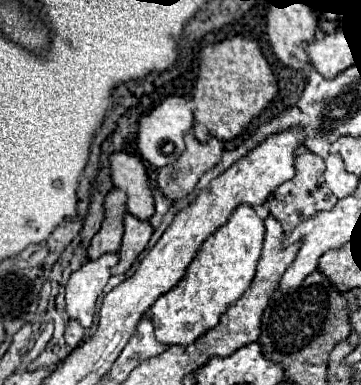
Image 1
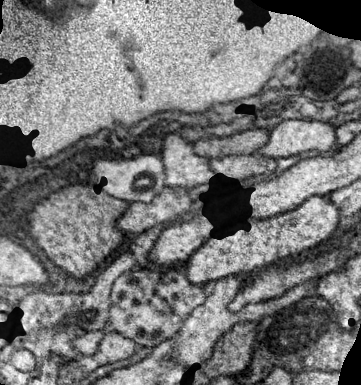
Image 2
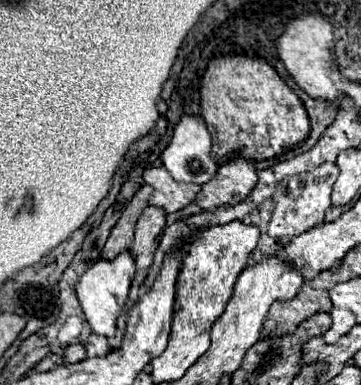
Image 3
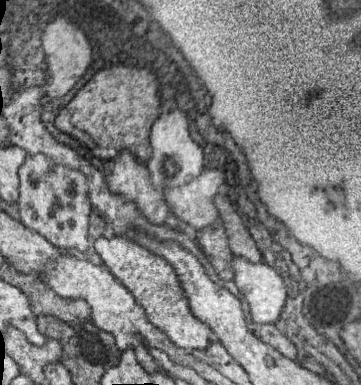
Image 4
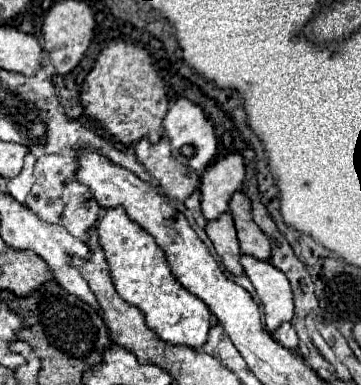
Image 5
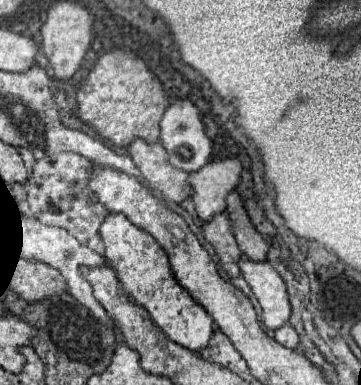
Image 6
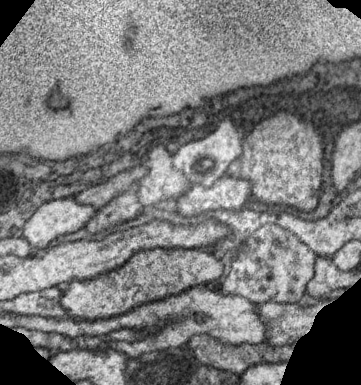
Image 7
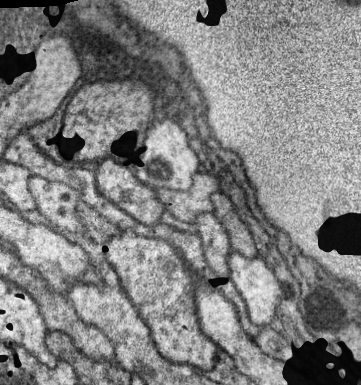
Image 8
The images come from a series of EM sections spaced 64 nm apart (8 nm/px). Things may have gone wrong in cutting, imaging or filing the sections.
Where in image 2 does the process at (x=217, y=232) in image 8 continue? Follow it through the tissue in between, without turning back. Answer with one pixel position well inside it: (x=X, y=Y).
(x=229, y=170)

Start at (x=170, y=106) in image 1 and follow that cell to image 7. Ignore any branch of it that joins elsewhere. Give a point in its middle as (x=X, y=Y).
(x=202, y=161)

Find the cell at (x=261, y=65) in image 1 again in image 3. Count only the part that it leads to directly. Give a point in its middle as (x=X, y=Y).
(x=247, y=114)

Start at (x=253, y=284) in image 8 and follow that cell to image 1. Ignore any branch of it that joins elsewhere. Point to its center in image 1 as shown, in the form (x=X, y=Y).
(x=83, y=287)

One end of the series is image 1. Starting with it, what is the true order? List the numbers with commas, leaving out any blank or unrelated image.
1, 5, 6, 2, 7, 4, 3, 8

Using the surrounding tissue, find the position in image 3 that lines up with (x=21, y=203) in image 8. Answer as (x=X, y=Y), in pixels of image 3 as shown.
(x=340, y=203)

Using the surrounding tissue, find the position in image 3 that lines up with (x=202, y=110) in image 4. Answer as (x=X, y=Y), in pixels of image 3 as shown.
(x=162, y=112)

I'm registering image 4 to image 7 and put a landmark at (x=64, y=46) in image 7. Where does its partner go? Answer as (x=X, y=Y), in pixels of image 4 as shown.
(x=354, y=145)

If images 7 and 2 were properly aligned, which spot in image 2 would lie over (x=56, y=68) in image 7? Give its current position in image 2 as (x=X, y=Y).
(x=204, y=19)

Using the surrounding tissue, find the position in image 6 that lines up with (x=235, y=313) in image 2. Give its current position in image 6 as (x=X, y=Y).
(x=80, y=278)

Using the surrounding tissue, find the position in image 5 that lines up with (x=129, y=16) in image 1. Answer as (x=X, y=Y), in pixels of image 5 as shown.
(x=231, y=16)

